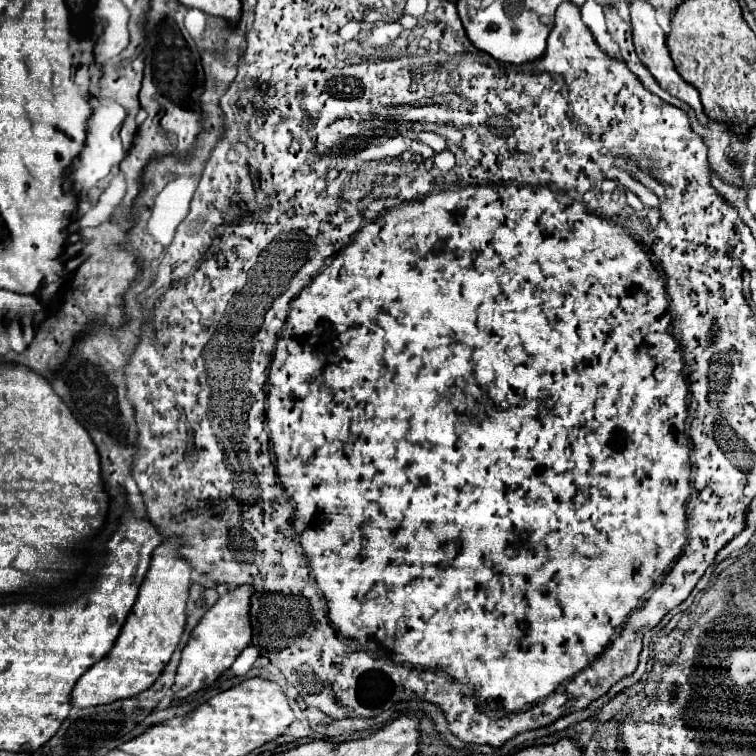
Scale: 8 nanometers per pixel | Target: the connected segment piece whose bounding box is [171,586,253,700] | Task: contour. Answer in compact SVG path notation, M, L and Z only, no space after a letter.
M239 586L235 590L225 592L201 618L201 622L193 628L187 646L183 648L181 662L177 668L175 684L173 684L173 698L185 700L187 696L199 692L201 688L209 688L243 652L245 646L251 642L251 622L249 622L249 600L253 588Z

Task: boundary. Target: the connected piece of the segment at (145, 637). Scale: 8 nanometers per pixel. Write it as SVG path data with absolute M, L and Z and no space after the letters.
M165 540L153 550L151 566L139 588L137 602L131 608L131 614L127 616L127 622L123 624L115 646L103 660L93 664L79 678L71 692L71 704L75 708L111 704L115 700L141 694L143 690L153 686L153 682L171 660L171 654L177 648L185 628L185 602L191 586L191 566L177 556L177 550L177 540Z

